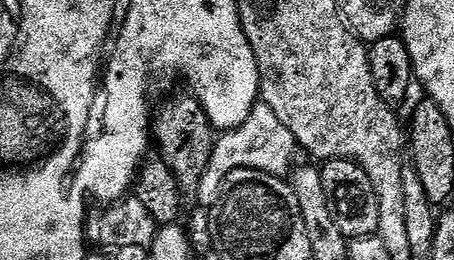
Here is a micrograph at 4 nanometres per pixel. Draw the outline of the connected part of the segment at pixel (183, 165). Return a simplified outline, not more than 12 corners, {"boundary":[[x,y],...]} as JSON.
{"boundary":[[192,93],[156,107],[151,138],[196,195],[215,141]]}

